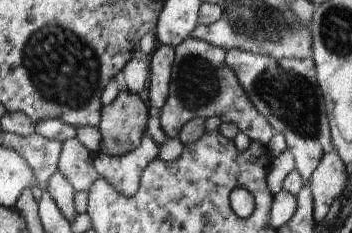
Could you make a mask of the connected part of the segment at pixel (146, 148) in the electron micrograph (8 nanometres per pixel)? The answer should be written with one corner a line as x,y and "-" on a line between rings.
145,131
137,149
121,157
98,152
93,155
94,166
99,178
103,178
121,195
130,198
139,189
143,170
158,158
159,152
159,145

